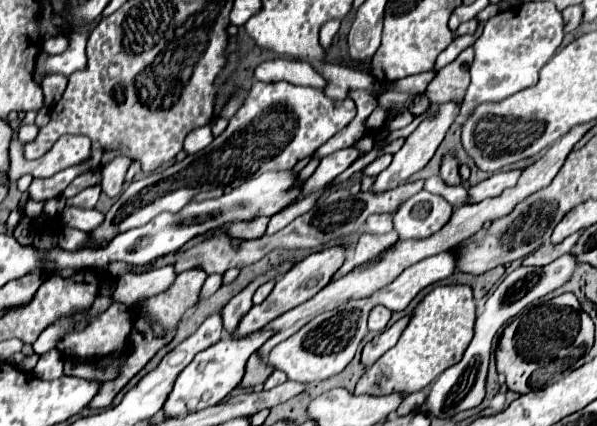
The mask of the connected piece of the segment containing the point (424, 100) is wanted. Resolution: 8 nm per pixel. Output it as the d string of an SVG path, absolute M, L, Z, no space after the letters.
M424 94L415 96L412 104L408 107L408 110L414 117L418 117L423 114L430 106L430 101Z

